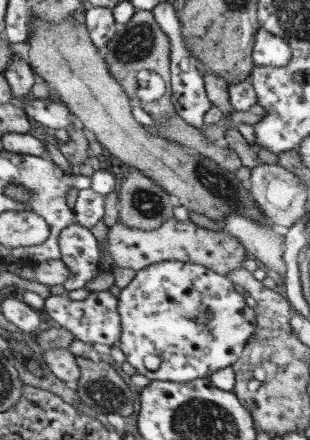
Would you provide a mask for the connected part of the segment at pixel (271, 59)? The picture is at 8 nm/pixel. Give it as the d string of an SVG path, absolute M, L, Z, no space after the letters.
M265 29L257 31L255 53L252 55L256 66L286 66L291 57L292 50L285 40Z

